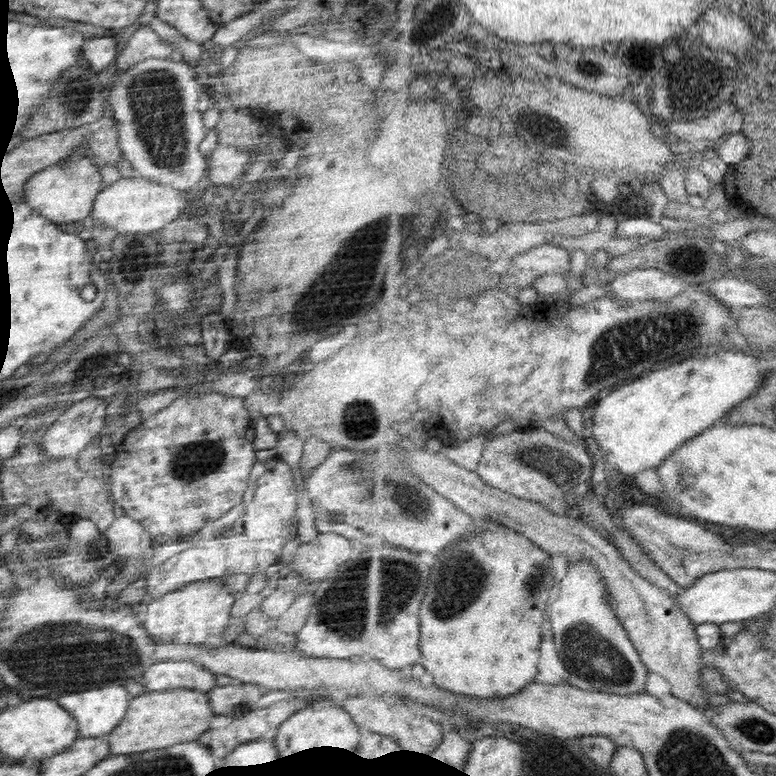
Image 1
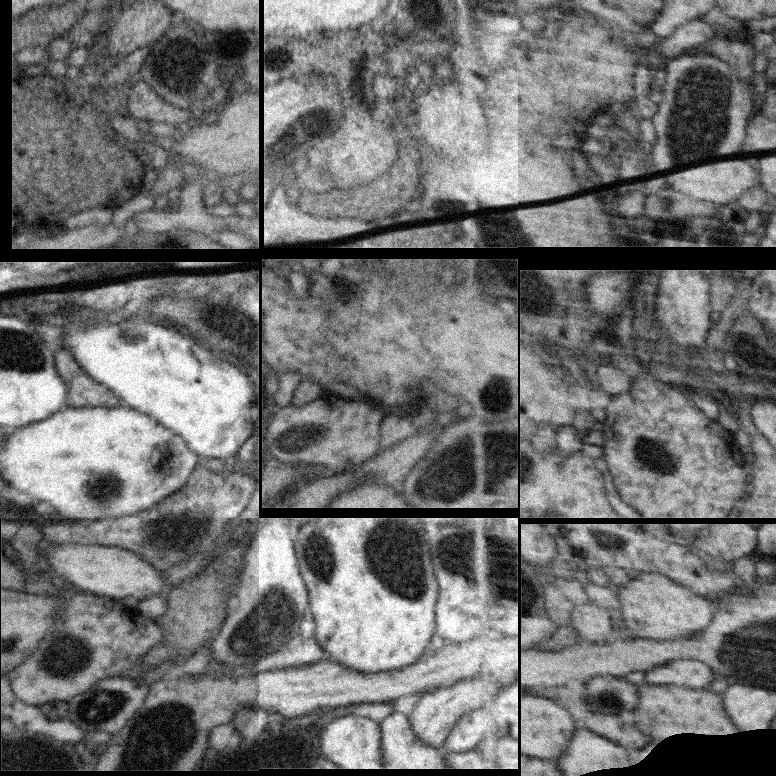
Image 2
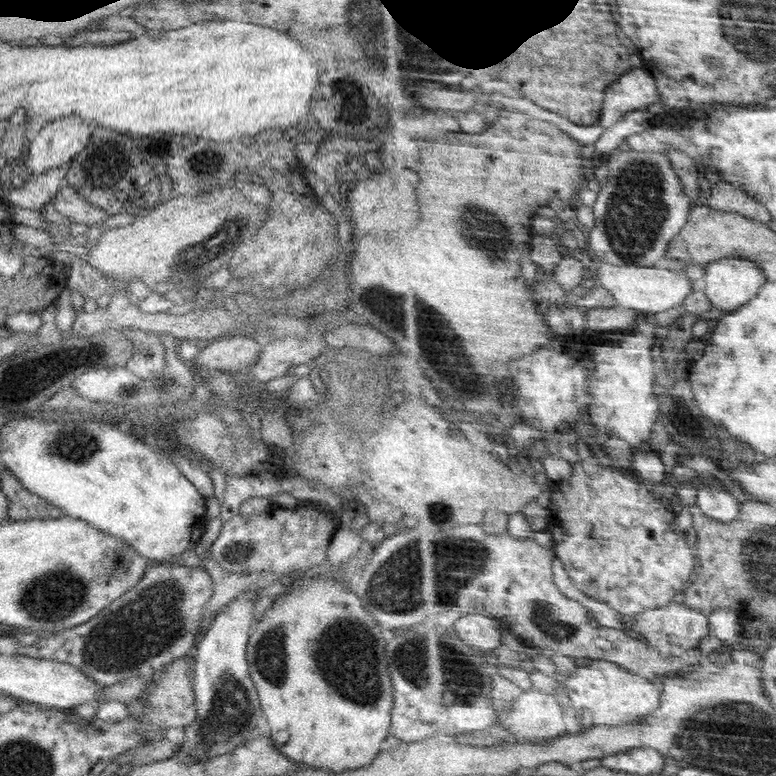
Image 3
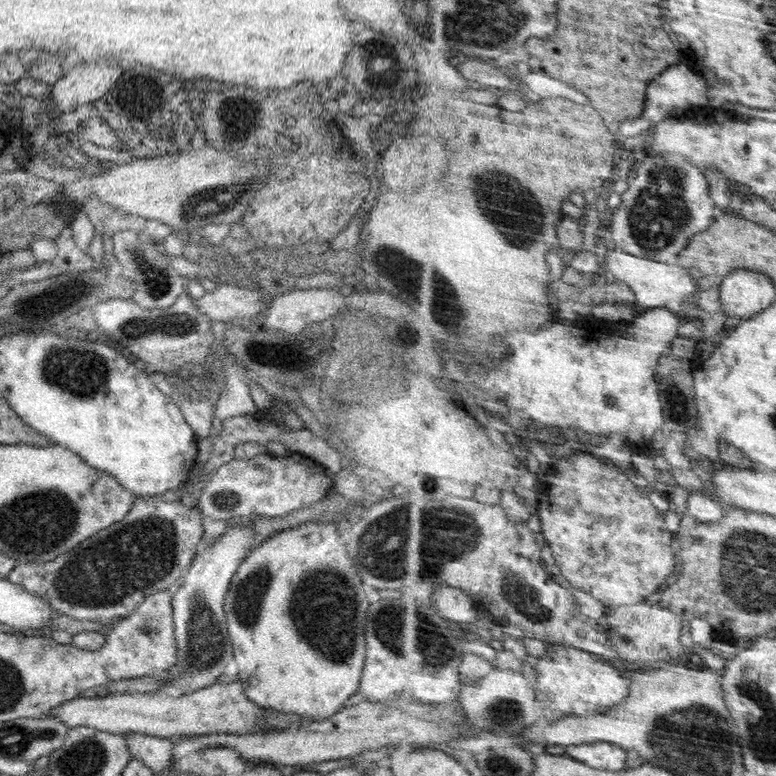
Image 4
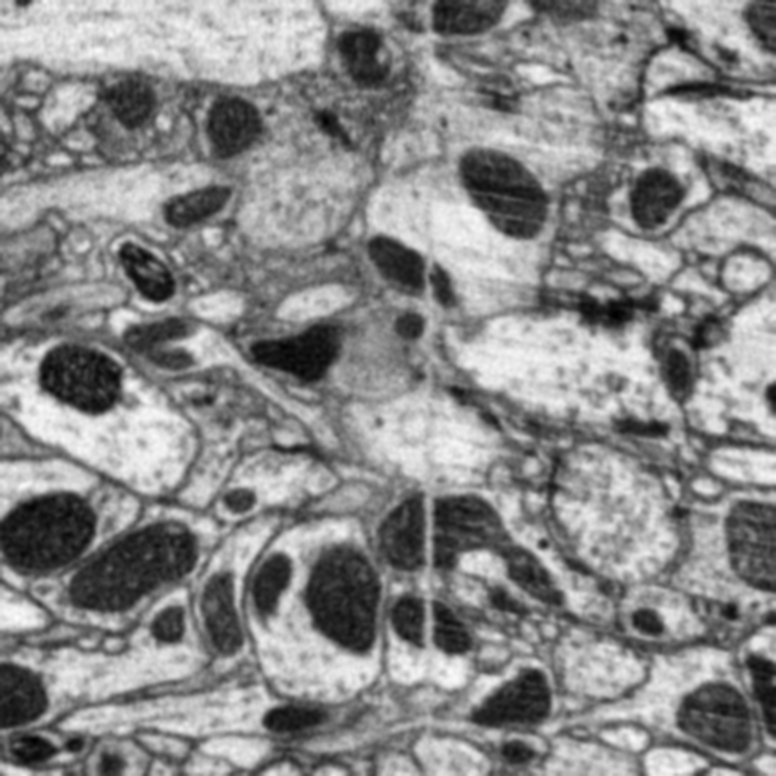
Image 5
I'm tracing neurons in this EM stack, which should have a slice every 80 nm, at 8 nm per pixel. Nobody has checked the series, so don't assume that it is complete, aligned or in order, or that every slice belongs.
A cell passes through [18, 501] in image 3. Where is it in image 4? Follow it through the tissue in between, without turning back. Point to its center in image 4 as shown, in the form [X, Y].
[11, 430]

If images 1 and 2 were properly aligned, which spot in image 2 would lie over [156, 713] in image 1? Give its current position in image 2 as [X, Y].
[700, 711]

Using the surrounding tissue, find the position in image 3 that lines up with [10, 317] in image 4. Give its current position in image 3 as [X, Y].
[0, 397]

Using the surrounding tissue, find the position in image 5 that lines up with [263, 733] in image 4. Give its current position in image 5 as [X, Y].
[287, 731]

